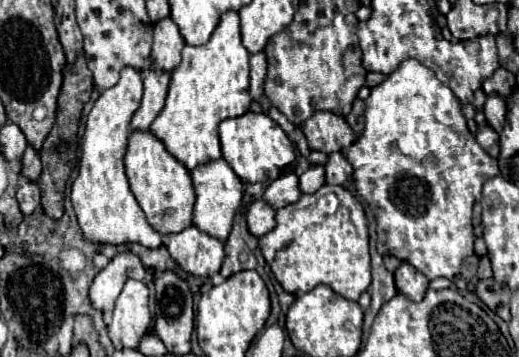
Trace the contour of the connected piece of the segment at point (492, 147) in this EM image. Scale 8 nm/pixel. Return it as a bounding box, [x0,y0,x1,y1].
[476,125,498,157]

